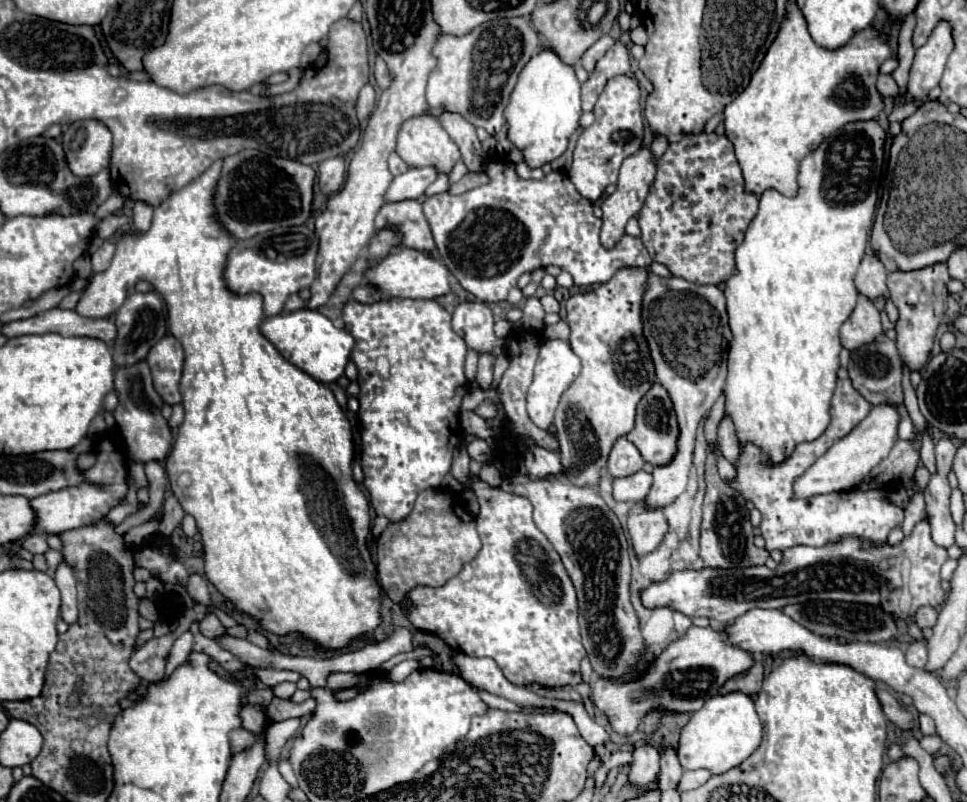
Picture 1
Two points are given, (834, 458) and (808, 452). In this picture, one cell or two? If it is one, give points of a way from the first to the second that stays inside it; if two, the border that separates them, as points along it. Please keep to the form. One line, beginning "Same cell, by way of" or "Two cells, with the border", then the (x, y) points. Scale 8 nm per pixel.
Two cells, with the border (794, 489), (795, 483), (805, 474), (805, 471), (819, 457), (827, 453), (839, 439), (843, 439), (845, 435), (848, 435), (857, 426)

